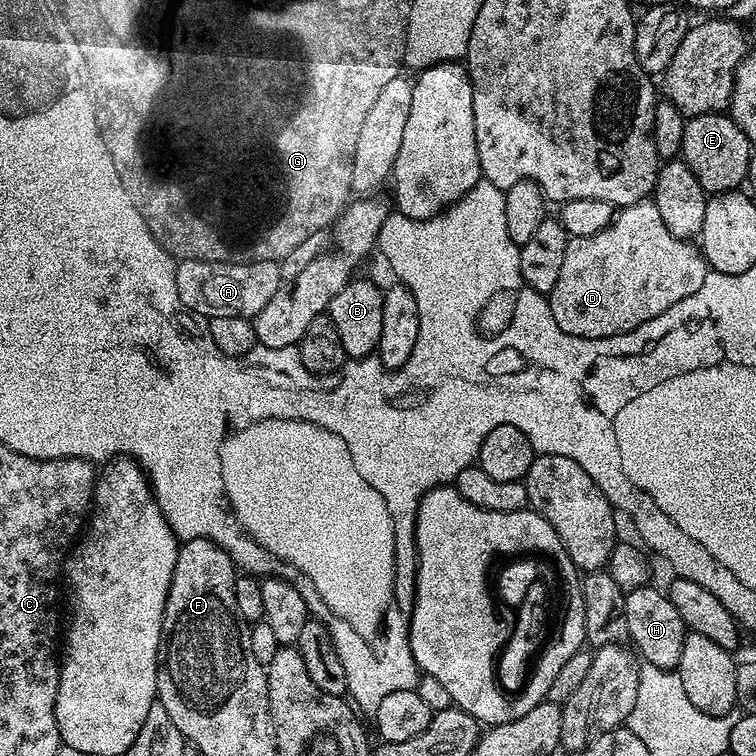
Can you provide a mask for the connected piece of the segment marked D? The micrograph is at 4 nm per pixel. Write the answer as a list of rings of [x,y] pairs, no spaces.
[[[651,199],[639,200],[637,204],[628,204],[625,208],[619,209],[613,215],[610,226],[598,234],[590,234],[590,238],[571,237],[566,246],[566,258],[562,258],[562,270],[558,270],[558,280],[554,282],[554,288],[546,294],[546,303],[554,322],[566,334],[574,334],[578,338],[606,338],[619,332],[629,332],[642,322],[650,322],[650,318],[658,318],[662,310],[670,310],[674,302],[682,302],[682,298],[690,298],[690,294],[695,294],[702,287],[702,282],[706,282],[706,274],[709,271],[708,263],[704,261],[704,253],[692,240],[679,240],[666,230],[666,222],[662,222],[662,214],[658,214],[658,206]]]

